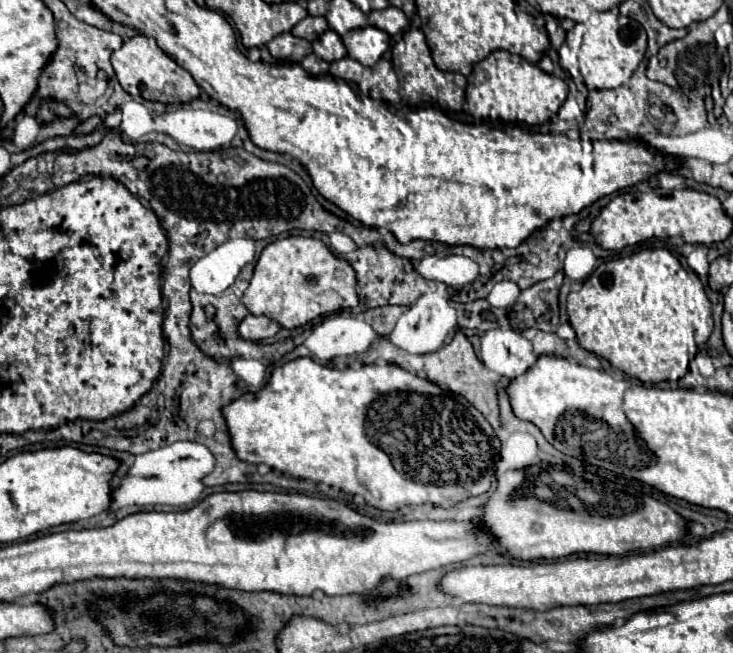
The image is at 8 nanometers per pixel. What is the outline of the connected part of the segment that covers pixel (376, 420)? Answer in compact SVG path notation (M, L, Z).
M297 357L297 359L293 359L285 365L275 367L271 371L269 381L259 391L245 393L239 399L225 405L223 417L225 417L227 429L229 429L231 447L237 455L237 459L241 459L245 463L253 463L253 465L267 463L271 469L281 471L283 475L299 477L299 479L311 479L315 483L327 483L331 487L337 487L345 493L353 493L353 495L357 493L357 487L365 487L375 497L381 497L381 501L389 503L389 509L393 509L393 511L399 509L399 507L405 507L405 505L421 505L425 501L431 501L439 507L453 507L459 501L465 501L467 497L487 493L491 483L493 483L493 469L495 469L493 457L497 457L499 439L493 435L493 429L489 427L487 419L469 401L465 403L465 399L461 395L443 391L435 383L425 381L425 379L417 377L415 373L409 373L409 371L397 367L397 365L391 365L391 363L389 365L361 365L359 369L351 369L351 367L333 369L333 367L325 367L325 365L315 363L311 357Z

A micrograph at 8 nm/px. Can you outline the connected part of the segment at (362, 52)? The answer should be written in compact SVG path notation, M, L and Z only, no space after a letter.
M363 27L345 33L343 43L351 59L357 59L361 65L371 67L389 49L389 35L377 27Z

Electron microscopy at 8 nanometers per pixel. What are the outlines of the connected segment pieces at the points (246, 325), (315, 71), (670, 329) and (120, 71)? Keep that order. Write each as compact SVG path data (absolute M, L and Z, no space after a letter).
M247 315L239 325L239 335L245 339L251 339L251 341L263 341L263 339L273 337L279 329L281 329L281 325L269 317Z
M307 55L303 61L301 61L301 67L311 73L311 75L321 75L321 73L327 73L329 71L329 63L325 63L323 59L319 59L317 55Z
M645 249L629 257L601 263L577 293L569 293L567 313L583 349L605 357L613 367L625 371L629 377L641 379L643 383L682 381L687 372L693 372L690 363L699 345L705 343L713 331L711 303L705 295L703 284L691 269L687 271L667 249Z
M133 35L129 41L123 43L121 49L117 49L111 55L111 63L121 87L129 95L131 93L137 95L139 91L143 99L161 101L161 103L189 103L199 97L199 85L193 81L193 77L173 59L169 59L151 37Z

